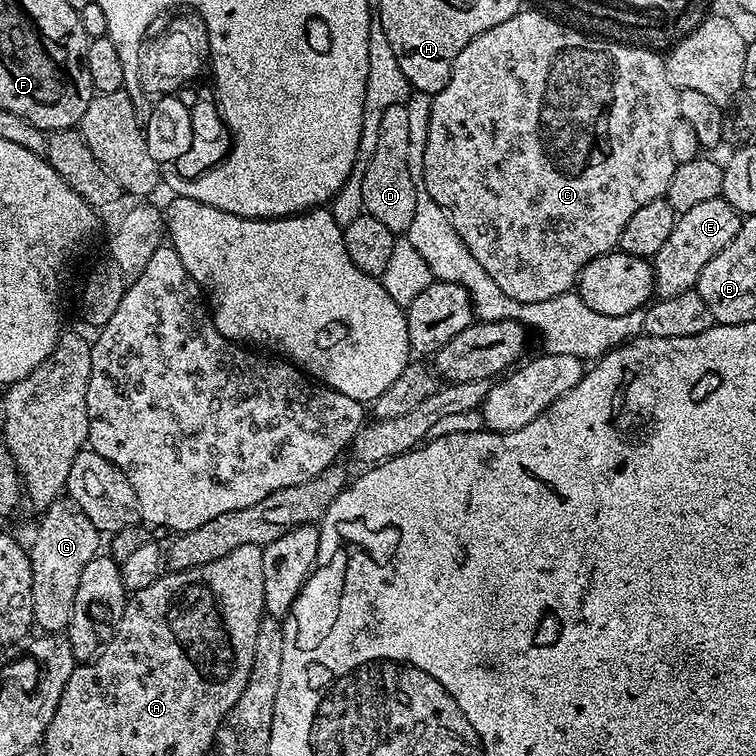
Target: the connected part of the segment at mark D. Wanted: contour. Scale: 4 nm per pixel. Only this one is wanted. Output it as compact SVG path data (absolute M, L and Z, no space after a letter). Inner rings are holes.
M391 104L386 110L386 114L382 114L382 122L378 129L378 146L374 146L374 154L362 168L363 211L369 216L378 218L378 222L382 222L382 226L386 226L386 230L397 234L407 233L410 222L414 222L414 202L416 201L417 190L410 178L410 170L408 169L410 133L407 109L407 104Z

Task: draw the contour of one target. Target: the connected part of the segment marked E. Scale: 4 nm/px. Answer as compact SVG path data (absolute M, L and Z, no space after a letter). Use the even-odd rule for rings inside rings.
M723 195L679 213L674 230L670 230L670 238L666 238L662 250L658 250L651 261L655 295L659 298L674 298L674 294L693 291L702 274L702 266L706 266L714 254L726 250L726 246L734 242L734 234L738 234L741 219L741 213L730 206Z

